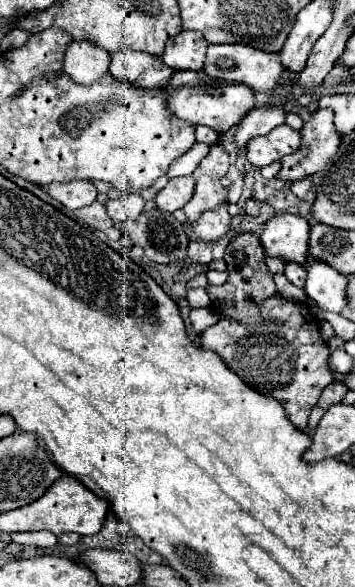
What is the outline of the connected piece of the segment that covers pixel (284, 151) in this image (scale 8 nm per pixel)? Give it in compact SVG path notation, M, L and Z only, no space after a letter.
M287 124L277 126L265 136L253 138L247 144L247 160L255 168L263 168L299 148L299 132Z

